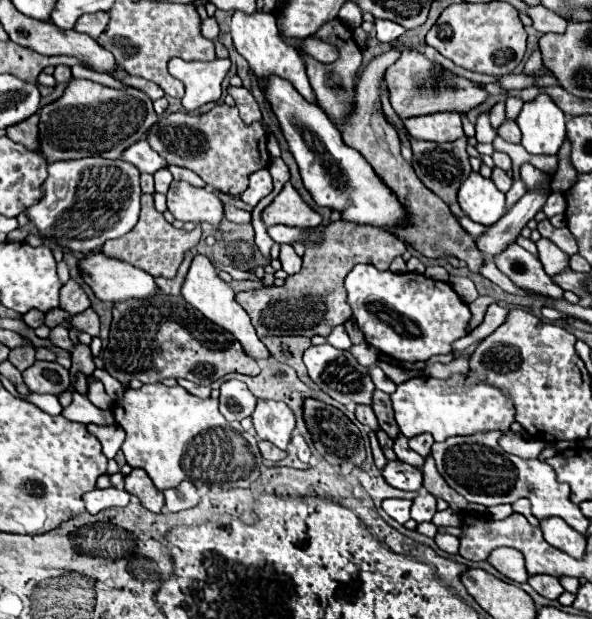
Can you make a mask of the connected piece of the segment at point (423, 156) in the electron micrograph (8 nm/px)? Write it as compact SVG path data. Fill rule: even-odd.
M410 137L410 147L412 147L412 167L416 171L416 175L420 177L420 181L432 191L436 193L442 201L448 203L450 211L454 213L454 217L464 217L460 205L458 205L458 199L456 199L456 193L460 189L460 185L468 179L468 175L472 173L472 167L470 167L470 155L466 151L466 143L468 139L462 137L454 143L432 143L432 141L418 141L418 139L412 139Z

